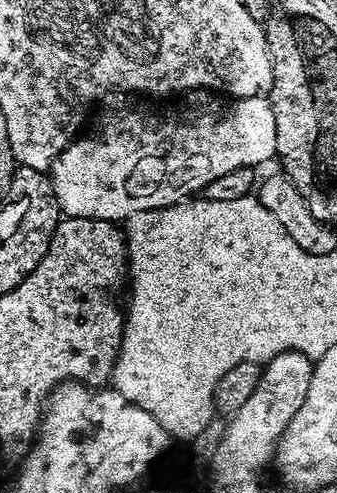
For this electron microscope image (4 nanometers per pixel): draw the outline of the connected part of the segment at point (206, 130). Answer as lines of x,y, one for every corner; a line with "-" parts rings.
123,91
113,92
111,97
112,102
101,111
100,118
96,121
96,130
89,137
84,137
85,135
77,136
75,141
71,141
57,155
52,164
50,176
54,195
64,217
93,217
94,219
120,223
138,211
165,209
167,205
176,205
179,201
191,198
193,195
199,194
214,179
219,179
220,176
228,174
229,171
238,171
238,167
260,167
263,161
273,160
276,157
274,111
272,110
272,102
267,96
221,99
216,95
208,95
205,96
208,97
205,101
196,101
193,105
186,106
185,109
172,109
169,113
155,113
154,110
139,105
136,102
139,100
130,99
129,94

